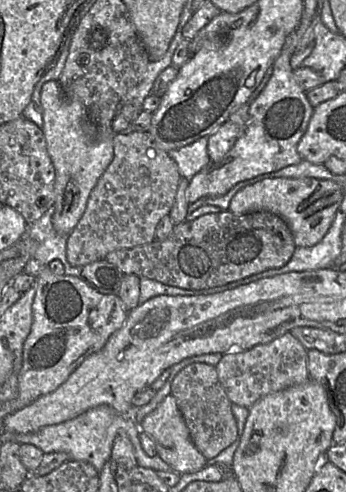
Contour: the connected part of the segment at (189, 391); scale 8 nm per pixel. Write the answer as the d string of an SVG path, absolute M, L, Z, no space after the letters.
M201 362L186 366L175 376L170 394L176 399L194 445L207 460L216 457L235 441L238 427L232 403L218 379L215 366Z

